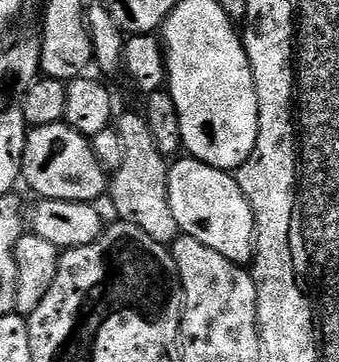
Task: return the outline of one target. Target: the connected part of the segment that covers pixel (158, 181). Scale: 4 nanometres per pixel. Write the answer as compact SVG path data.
M141 113L122 114L116 118L116 129L120 132L120 140L124 140L124 164L113 171L108 182L108 193L114 201L113 213L121 221L136 224L140 232L152 236L152 240L163 244L173 243L180 231L176 224L176 216L172 216L172 204L168 200L168 158L156 148L156 140L152 140L152 132L148 132L148 124Z

